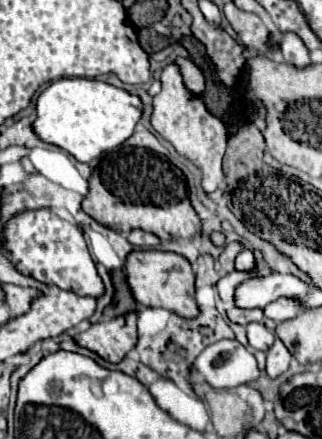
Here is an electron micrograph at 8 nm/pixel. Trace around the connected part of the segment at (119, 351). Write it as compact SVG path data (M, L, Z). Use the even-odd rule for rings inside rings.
M135 314L119 316L111 322L93 324L89 330L73 338L81 348L87 348L99 354L103 360L119 364L125 354L137 344L137 326Z

